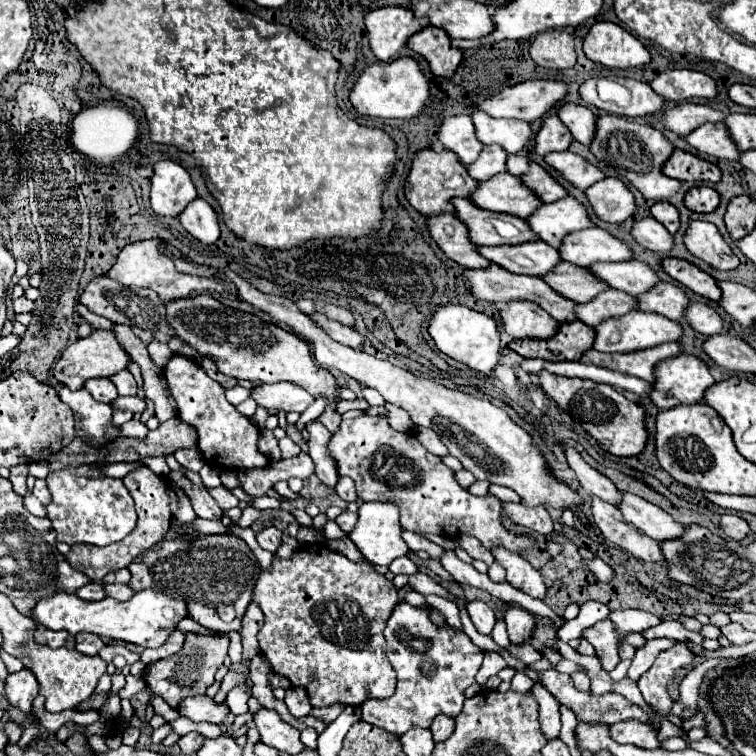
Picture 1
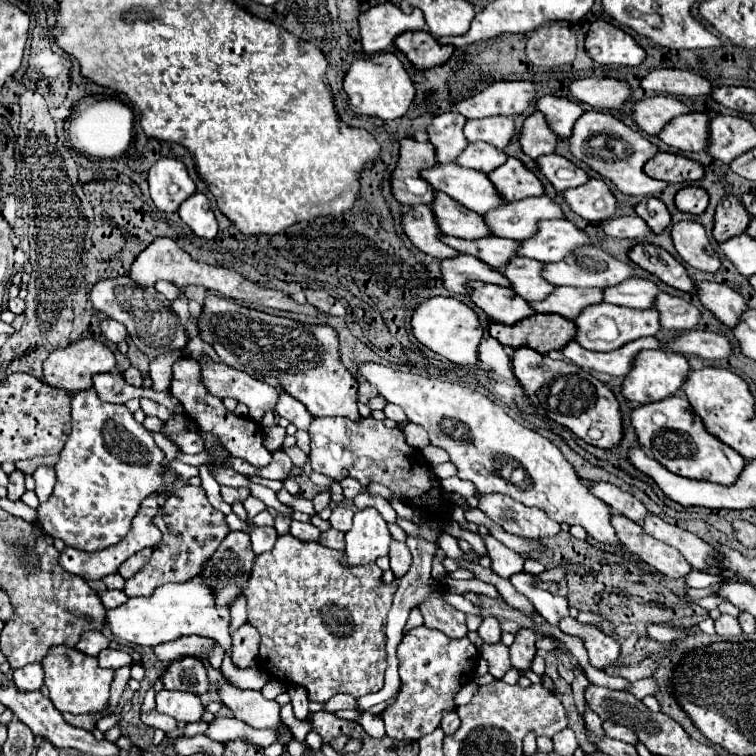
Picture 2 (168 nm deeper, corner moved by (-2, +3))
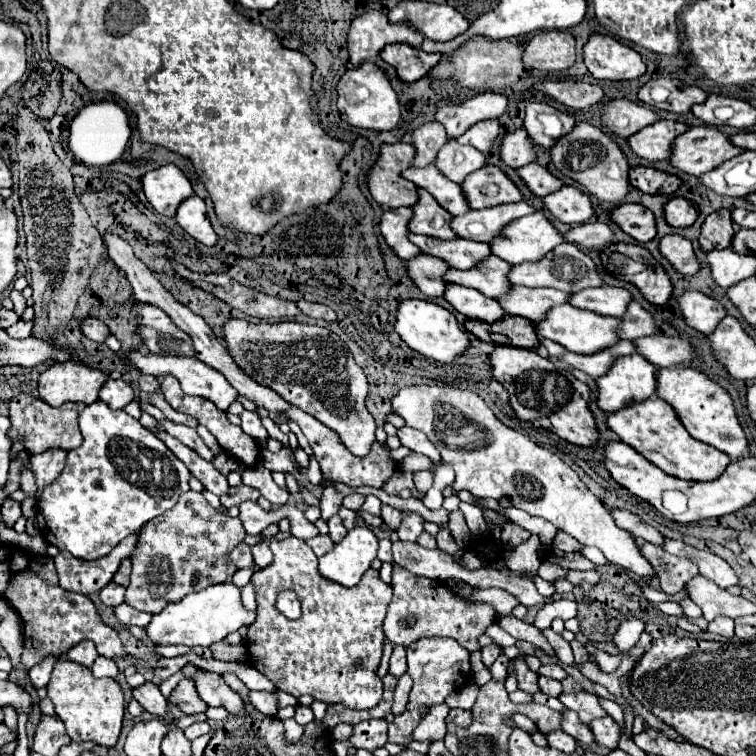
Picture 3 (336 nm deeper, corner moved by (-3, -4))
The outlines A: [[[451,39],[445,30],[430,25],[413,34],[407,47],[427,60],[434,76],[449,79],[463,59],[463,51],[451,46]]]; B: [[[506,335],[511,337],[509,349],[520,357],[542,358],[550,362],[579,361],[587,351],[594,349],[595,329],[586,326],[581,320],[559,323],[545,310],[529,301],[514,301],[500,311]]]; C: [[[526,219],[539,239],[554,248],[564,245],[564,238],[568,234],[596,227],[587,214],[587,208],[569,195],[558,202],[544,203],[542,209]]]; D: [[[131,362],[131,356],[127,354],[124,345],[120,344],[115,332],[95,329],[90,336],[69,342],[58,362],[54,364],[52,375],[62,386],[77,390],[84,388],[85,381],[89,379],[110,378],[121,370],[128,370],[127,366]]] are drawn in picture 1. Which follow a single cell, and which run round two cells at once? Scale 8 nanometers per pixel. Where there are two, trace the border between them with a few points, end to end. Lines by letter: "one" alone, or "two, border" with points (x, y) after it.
A: one
B: two, border (560, 323), (553, 337), (543, 340), (526, 339), (512, 341)
C: one
D: one

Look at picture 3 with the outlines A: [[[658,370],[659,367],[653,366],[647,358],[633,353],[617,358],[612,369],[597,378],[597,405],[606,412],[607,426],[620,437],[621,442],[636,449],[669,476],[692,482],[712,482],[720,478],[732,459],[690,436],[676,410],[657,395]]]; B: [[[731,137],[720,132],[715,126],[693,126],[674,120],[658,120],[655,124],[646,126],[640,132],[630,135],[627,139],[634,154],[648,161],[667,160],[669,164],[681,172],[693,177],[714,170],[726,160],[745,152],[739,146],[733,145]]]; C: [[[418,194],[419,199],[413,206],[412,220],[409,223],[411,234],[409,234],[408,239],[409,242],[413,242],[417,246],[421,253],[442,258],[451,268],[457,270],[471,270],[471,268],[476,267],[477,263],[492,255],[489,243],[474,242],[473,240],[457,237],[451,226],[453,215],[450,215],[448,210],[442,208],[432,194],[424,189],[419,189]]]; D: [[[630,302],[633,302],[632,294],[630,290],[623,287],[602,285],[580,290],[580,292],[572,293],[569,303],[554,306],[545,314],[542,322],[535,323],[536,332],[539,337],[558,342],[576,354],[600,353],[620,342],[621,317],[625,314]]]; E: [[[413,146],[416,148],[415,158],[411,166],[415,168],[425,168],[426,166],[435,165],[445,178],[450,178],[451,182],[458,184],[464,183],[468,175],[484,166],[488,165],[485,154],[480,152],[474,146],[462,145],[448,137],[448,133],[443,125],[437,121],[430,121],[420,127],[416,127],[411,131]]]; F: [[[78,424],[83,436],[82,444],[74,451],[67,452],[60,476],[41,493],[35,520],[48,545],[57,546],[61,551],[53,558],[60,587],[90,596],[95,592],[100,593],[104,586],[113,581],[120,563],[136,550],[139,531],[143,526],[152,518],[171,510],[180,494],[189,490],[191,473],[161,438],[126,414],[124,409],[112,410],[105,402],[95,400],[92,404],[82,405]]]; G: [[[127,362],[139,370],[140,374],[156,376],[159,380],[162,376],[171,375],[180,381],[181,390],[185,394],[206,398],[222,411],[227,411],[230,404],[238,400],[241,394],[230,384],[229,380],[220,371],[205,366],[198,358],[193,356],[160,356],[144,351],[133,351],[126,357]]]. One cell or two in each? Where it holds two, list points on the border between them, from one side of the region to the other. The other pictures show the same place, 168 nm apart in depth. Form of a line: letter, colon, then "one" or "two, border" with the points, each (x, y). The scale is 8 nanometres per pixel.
A: two, border (656, 395), (631, 404), (606, 414)
B: two, border (690, 128), (686, 129), (672, 143), (671, 153), (668, 156), (669, 160)
C: two, border (411, 233), (422, 233), (441, 239), (457, 237)
D: two, border (568, 303), (604, 316), (620, 318)
E: two, border (453, 139), (445, 143), (438, 150), (435, 164)
F: two, border (138, 533), (130, 533), (109, 553), (95, 560), (84, 560), (68, 551), (61, 551)
G: one

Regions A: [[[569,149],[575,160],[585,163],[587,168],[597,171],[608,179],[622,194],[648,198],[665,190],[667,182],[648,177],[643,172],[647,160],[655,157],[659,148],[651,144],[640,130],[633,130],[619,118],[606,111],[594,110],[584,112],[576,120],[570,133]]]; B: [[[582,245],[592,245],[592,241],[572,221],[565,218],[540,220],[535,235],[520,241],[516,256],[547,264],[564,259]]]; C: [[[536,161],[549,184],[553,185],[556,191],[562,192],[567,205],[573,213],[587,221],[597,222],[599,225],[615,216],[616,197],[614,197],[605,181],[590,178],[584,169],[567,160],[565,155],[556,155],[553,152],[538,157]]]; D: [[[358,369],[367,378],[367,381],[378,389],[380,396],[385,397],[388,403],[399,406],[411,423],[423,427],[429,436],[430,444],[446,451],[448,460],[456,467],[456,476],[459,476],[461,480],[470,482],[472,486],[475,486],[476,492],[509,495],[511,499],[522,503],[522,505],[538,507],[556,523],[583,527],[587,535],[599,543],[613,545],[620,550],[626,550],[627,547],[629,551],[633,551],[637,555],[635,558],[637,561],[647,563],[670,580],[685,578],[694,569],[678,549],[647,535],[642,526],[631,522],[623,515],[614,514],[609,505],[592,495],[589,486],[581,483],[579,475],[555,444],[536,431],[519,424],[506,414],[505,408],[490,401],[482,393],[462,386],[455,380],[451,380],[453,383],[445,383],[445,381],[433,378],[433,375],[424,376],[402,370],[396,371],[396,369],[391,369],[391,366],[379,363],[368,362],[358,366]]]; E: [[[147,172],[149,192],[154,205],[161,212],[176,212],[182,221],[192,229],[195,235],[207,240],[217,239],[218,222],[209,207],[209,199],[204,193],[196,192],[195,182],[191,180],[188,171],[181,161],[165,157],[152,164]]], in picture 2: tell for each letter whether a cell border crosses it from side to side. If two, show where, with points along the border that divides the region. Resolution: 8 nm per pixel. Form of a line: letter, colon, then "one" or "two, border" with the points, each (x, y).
A: one
B: one
C: two, border (589, 179), (576, 186), (567, 187), (562, 192)
D: two, border (613, 513), (610, 519), (611, 526), (623, 548)
E: two, border (196, 192), (193, 192), (176, 211)

